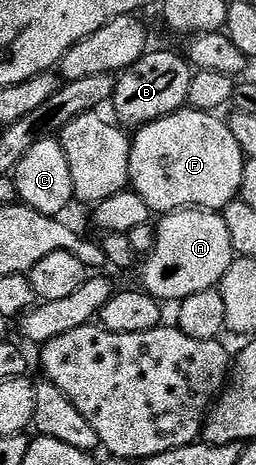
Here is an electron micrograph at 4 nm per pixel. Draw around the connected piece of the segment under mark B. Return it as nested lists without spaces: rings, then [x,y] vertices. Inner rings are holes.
[[[148,50],[135,64],[118,76],[115,84],[113,106],[114,118],[124,128],[138,129],[167,115],[184,110],[189,97],[189,85],[193,68],[182,54],[174,55],[171,51]]]

